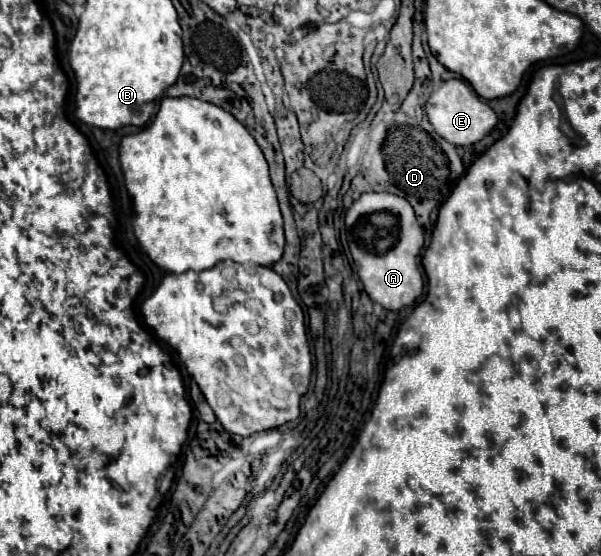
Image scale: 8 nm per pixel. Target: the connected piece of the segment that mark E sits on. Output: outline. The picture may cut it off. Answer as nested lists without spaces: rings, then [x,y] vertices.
[[[459,78],[443,82],[443,86],[429,96],[425,108],[433,130],[453,146],[471,146],[485,138],[497,124],[497,114],[493,112],[493,108],[485,100],[481,100],[467,82]]]

